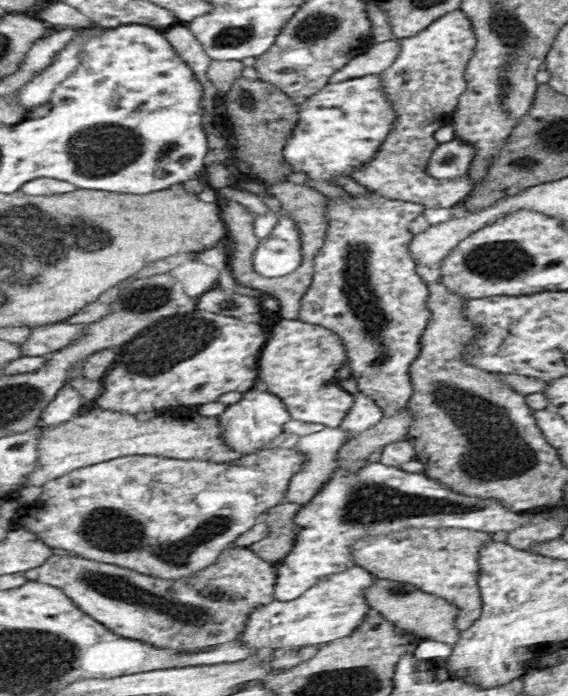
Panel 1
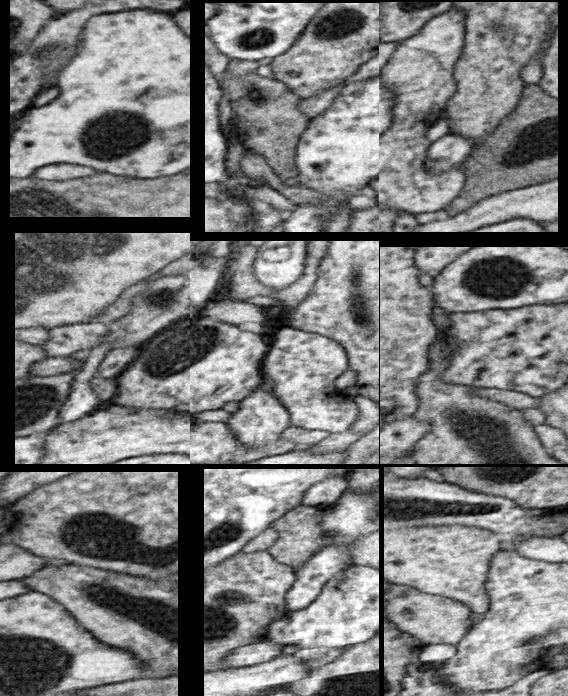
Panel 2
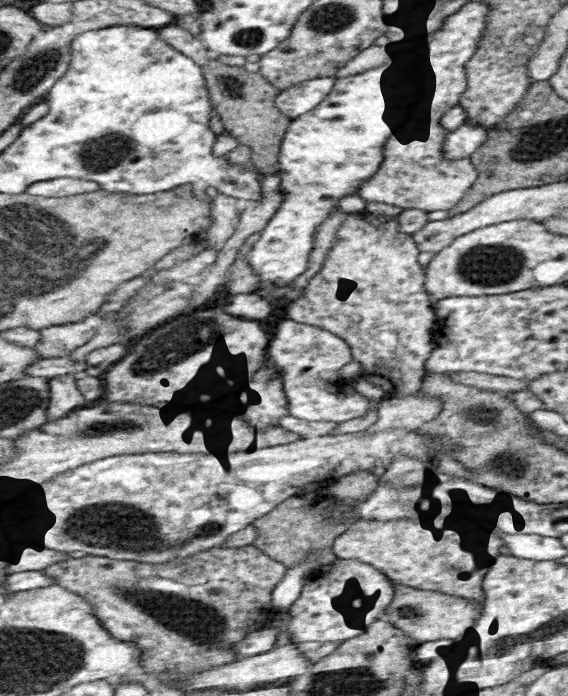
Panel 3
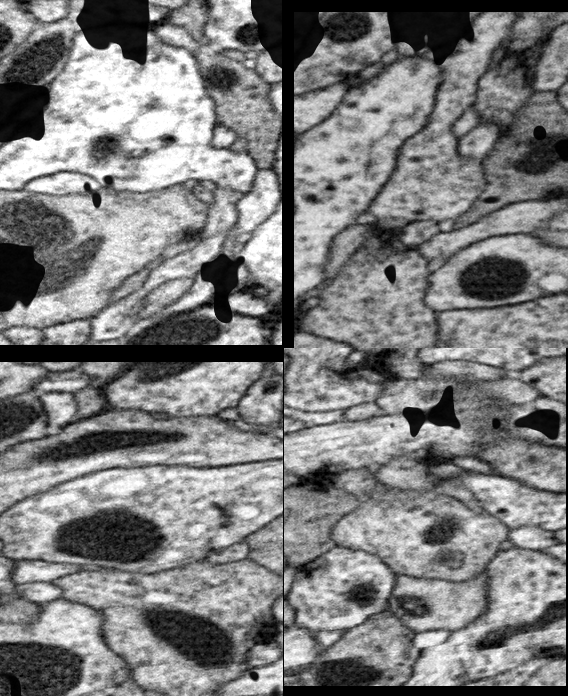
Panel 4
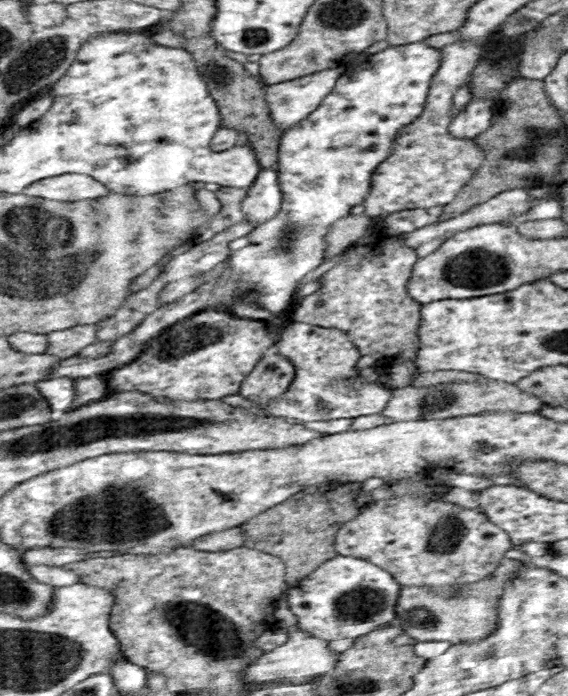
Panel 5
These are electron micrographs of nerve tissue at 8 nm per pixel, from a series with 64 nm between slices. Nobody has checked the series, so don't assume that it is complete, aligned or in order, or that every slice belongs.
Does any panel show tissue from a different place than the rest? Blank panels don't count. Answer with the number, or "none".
none

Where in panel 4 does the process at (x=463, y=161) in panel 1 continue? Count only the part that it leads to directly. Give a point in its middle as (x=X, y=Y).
(x=481, y=142)

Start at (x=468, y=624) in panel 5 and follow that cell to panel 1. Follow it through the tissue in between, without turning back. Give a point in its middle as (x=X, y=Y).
(x=430, y=617)

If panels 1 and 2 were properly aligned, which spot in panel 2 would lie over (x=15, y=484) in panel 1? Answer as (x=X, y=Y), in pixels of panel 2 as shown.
(x=3, y=492)

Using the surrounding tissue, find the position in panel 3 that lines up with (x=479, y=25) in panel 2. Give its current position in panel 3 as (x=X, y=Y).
(x=490, y=23)

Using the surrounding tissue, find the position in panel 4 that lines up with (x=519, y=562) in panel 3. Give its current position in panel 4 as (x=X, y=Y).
(x=517, y=552)

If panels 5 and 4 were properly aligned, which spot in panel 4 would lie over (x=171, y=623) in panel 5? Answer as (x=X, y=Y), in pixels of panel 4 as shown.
(x=169, y=637)

